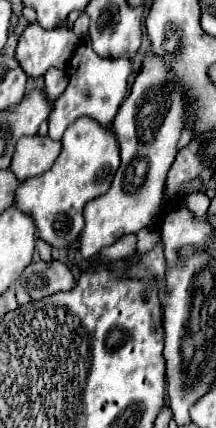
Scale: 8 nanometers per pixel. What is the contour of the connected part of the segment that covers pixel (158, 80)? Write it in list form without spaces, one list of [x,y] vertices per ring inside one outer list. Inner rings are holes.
[[[148,55],[130,95],[120,105],[120,111],[112,123],[112,131],[120,143],[120,169],[108,193],[100,199],[92,199],[84,209],[86,225],[80,233],[80,255],[84,259],[98,255],[100,249],[116,243],[124,233],[138,233],[140,229],[156,223],[166,173],[176,157],[176,143],[182,133],[182,115],[182,93],[170,81],[170,73],[164,69],[162,59]]]

